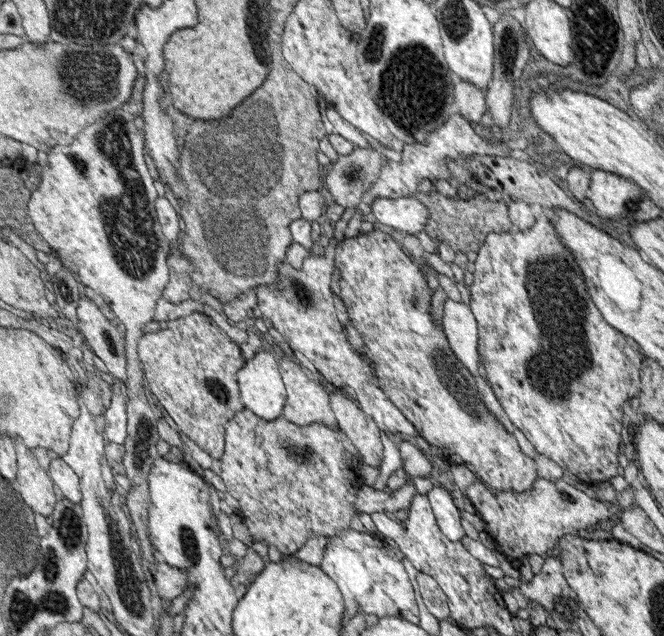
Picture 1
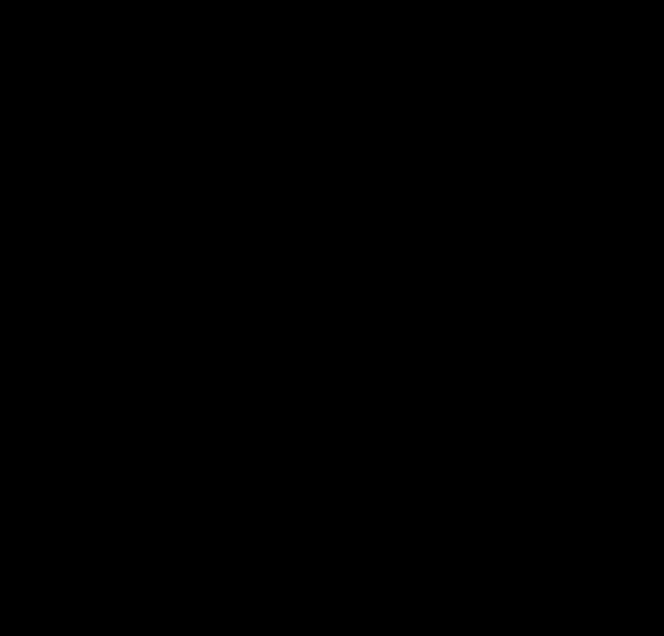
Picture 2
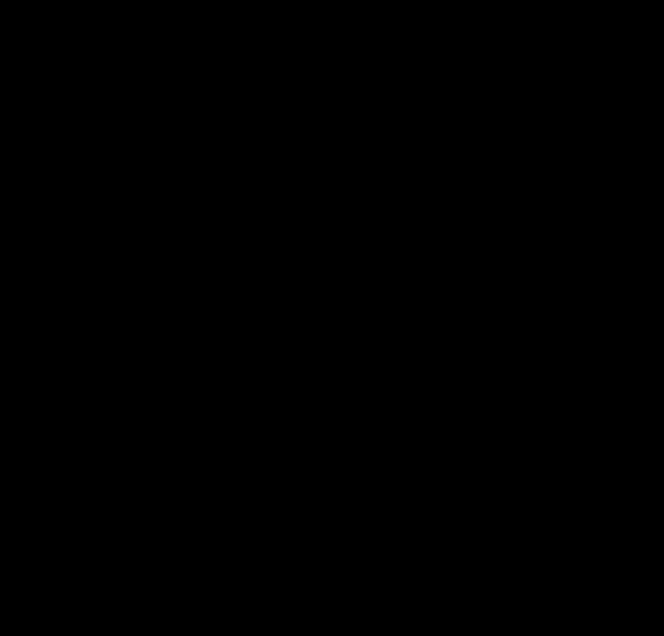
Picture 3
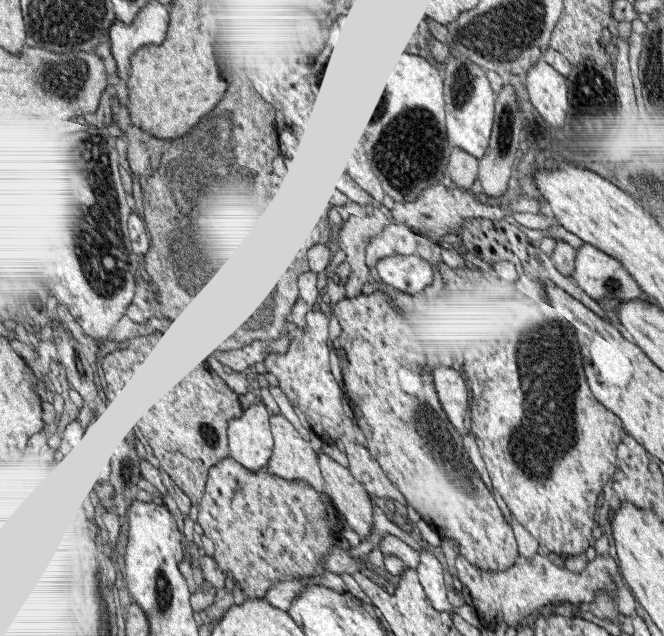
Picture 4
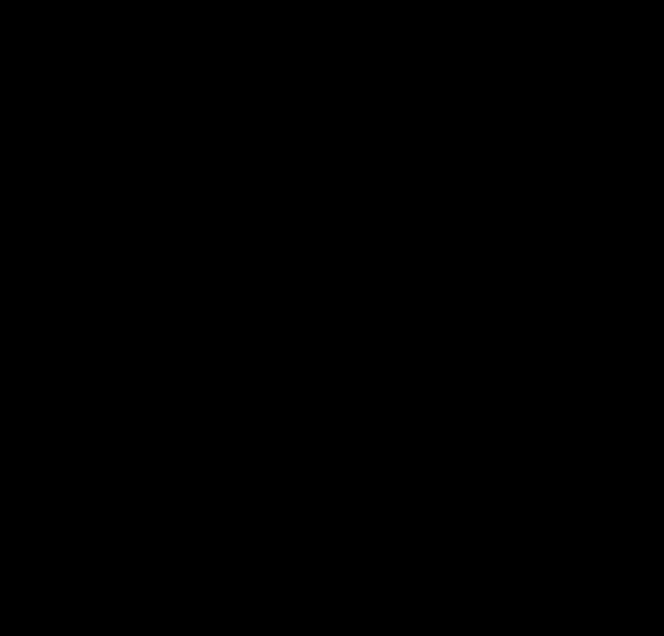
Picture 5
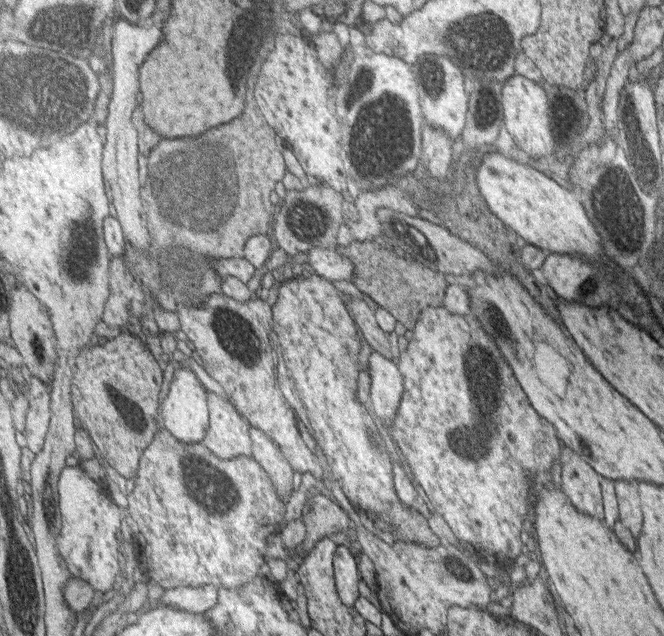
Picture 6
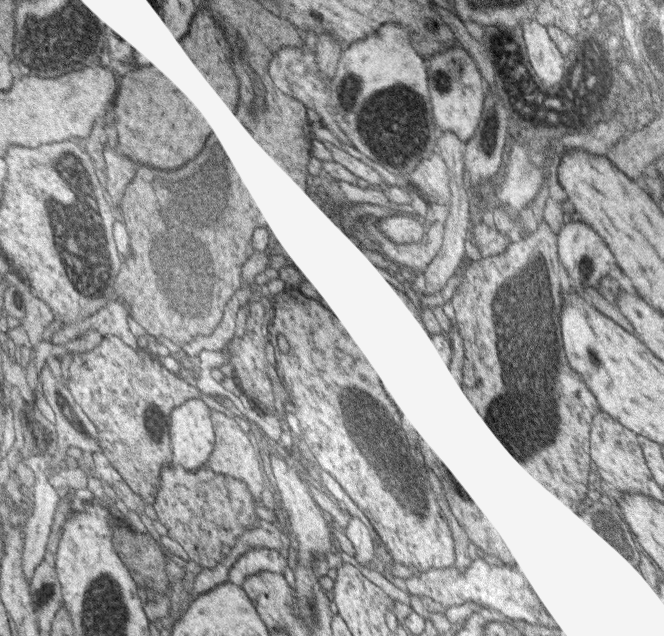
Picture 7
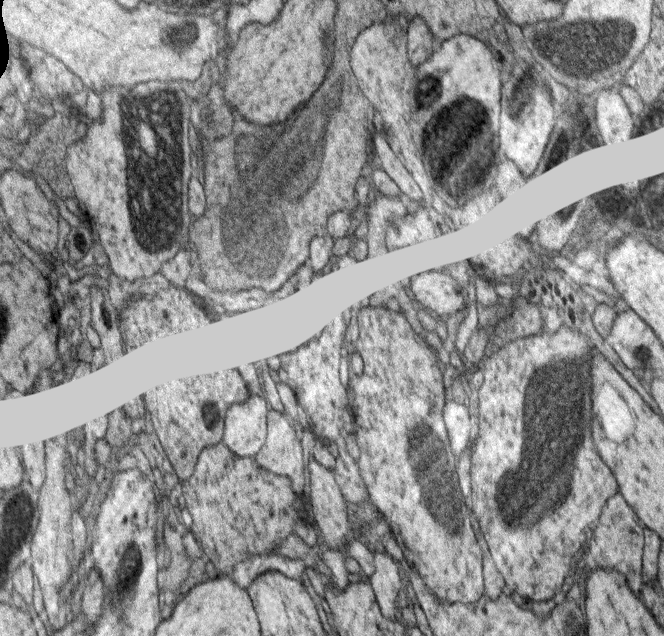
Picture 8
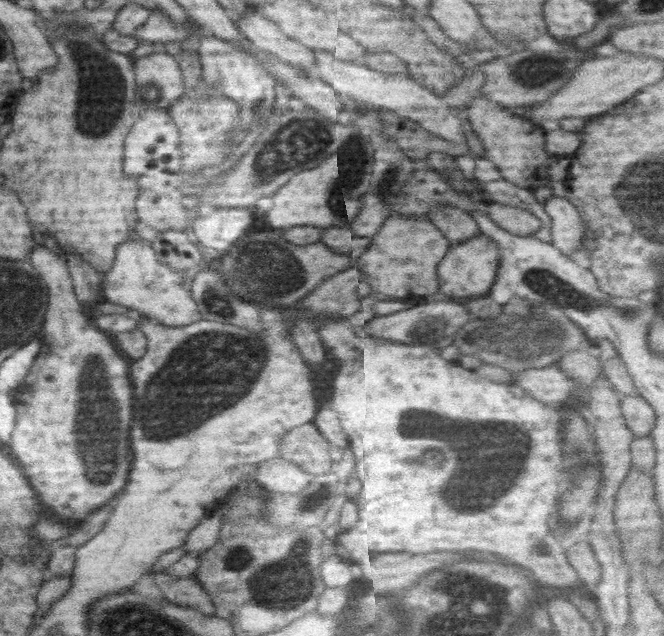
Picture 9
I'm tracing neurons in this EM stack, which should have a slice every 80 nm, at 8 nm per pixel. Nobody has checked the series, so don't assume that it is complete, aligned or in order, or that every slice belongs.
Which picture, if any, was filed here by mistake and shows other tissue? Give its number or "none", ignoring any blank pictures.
9

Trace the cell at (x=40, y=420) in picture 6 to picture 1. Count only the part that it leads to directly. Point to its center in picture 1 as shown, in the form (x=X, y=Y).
(x=117, y=424)

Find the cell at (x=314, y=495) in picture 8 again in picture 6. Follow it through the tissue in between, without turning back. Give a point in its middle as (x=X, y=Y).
(x=266, y=452)

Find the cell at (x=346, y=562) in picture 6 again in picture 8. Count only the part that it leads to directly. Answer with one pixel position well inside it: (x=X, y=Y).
(x=387, y=581)

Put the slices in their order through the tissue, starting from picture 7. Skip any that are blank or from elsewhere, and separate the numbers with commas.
7, 8, 4, 1, 6

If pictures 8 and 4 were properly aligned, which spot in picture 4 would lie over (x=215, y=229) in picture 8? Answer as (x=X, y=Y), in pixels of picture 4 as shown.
(x=160, y=258)

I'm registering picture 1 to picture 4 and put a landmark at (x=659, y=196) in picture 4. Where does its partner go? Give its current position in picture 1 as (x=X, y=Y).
(x=658, y=113)

